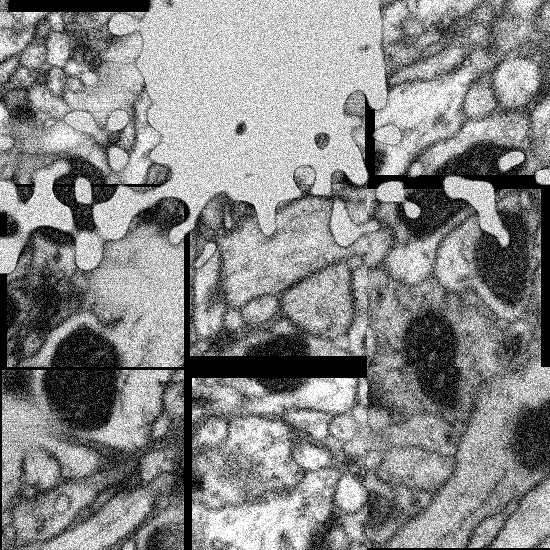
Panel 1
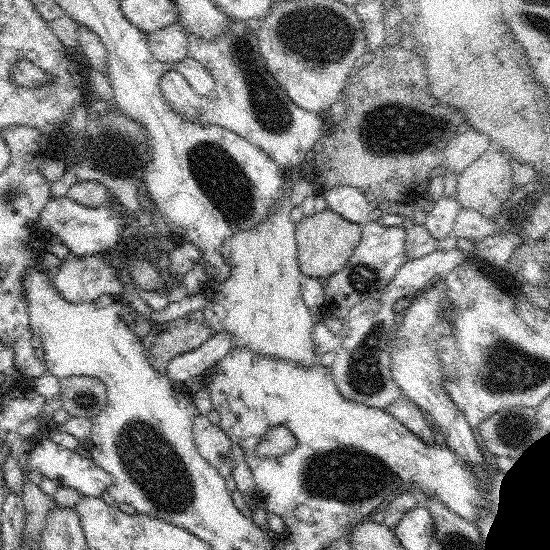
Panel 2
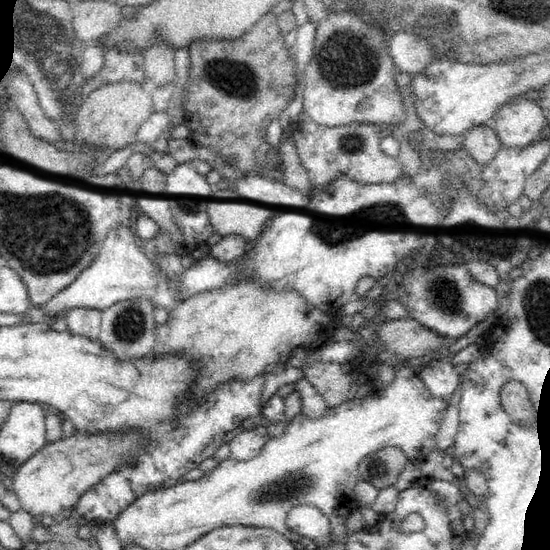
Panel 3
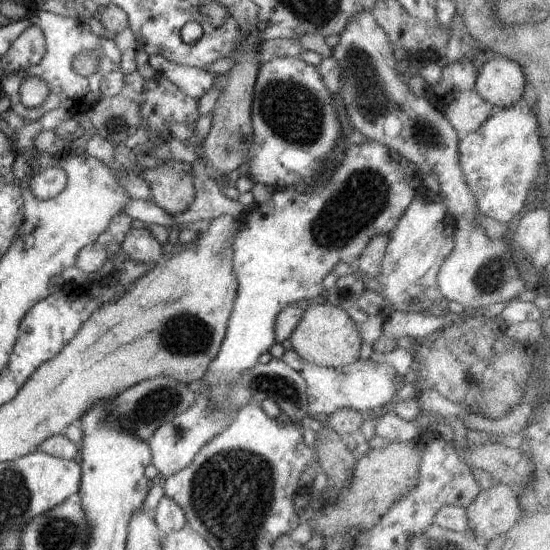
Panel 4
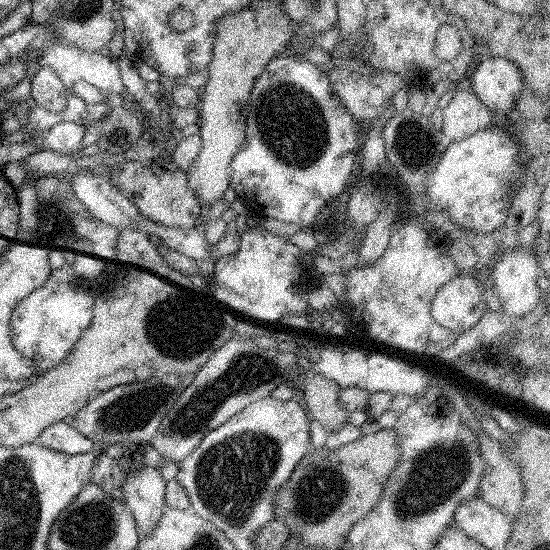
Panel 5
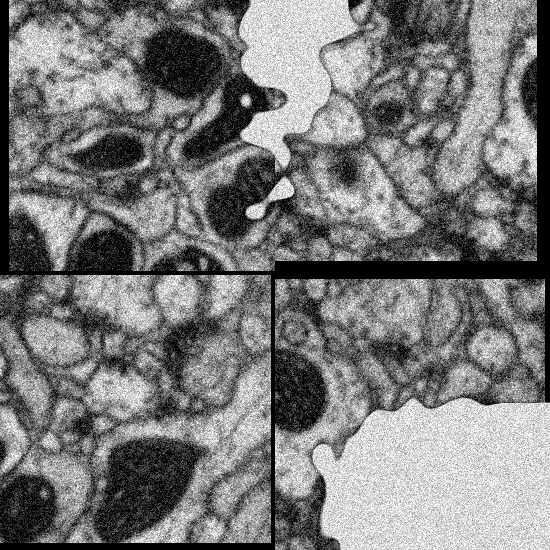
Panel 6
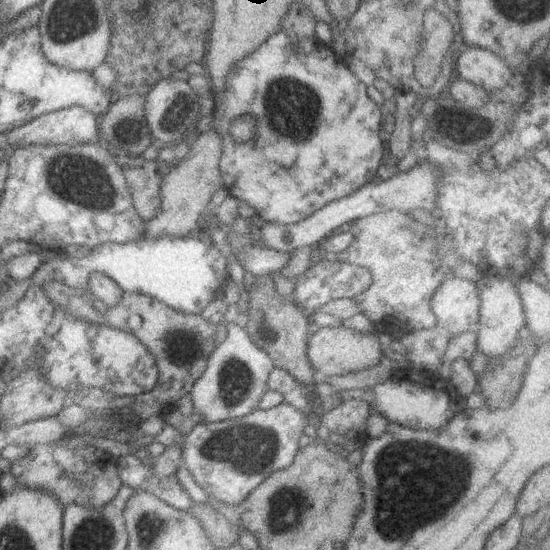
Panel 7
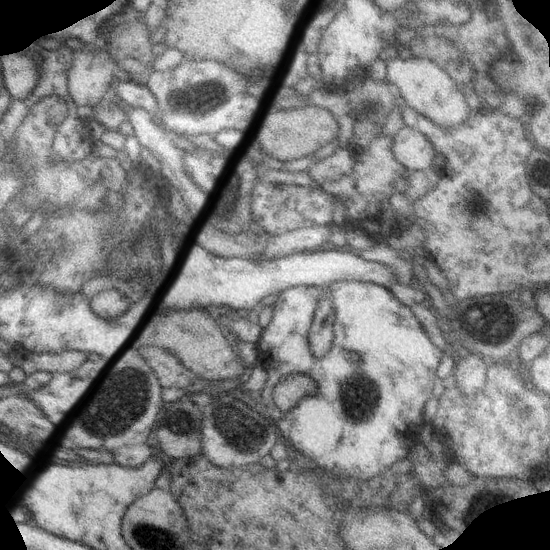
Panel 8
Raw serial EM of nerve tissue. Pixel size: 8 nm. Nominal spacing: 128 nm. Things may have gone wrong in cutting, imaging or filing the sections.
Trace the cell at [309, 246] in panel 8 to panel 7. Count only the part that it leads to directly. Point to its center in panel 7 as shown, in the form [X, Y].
[260, 262]

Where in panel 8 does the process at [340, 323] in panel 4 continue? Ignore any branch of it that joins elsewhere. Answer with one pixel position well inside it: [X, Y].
[289, 133]

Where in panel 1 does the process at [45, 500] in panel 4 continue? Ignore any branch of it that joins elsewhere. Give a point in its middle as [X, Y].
[42, 470]

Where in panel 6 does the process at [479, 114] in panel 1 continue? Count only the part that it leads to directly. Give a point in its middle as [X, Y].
[463, 381]

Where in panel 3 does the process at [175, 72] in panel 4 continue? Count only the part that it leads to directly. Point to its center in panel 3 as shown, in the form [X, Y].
[442, 378]

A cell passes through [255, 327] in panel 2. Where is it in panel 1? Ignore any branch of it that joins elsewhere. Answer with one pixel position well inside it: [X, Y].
[271, 250]

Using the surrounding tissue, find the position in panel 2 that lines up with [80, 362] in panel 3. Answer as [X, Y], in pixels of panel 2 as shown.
[400, 444]

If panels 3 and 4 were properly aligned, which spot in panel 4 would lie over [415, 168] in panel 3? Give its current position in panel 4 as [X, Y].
[432, 171]

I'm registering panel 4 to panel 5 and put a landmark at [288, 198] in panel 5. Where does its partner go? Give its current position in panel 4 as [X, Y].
[293, 183]

